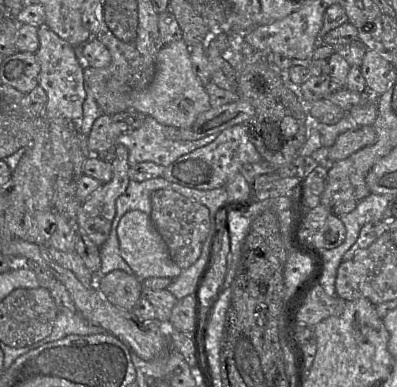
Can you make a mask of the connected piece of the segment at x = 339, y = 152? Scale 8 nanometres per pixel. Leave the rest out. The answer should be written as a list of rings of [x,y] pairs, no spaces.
[[[373,125],[359,126],[340,134],[335,143],[328,148],[327,157],[333,164],[346,159],[360,149],[374,144],[376,132]]]

